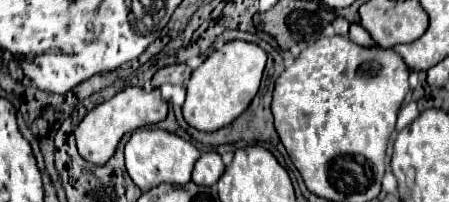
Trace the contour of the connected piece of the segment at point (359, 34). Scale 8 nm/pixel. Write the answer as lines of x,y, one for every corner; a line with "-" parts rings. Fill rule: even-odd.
352,25
352,27
350,27
348,37
352,37
352,41
362,43
362,45
374,45
374,41
368,37
368,33
366,33
360,25

